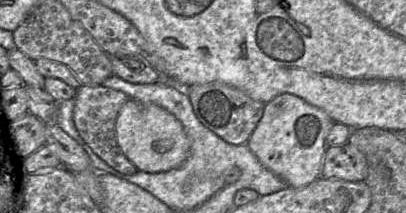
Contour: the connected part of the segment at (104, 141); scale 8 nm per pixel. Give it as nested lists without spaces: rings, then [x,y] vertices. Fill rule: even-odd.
[[[81,85],[74,97],[73,121],[85,143],[114,170],[122,174],[134,174],[137,168],[122,152],[116,137],[116,120],[129,97],[109,87]]]

